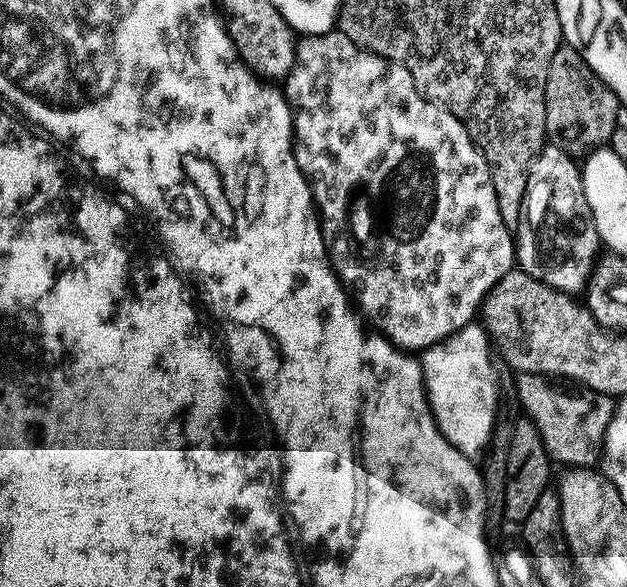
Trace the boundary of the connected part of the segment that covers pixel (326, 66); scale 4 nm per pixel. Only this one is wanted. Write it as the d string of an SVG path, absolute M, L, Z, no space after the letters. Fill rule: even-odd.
M341 32L307 33L297 39L294 48L294 66L284 80L284 97L290 106L292 115L292 138L296 143L293 147L294 158L298 161L300 172L310 184L310 196L316 207L320 225L348 224L348 214L346 213L350 210L350 197L361 186L366 189L366 194L372 204L382 202L382 210L376 215L376 221L382 225L382 239L378 242L378 255L367 266L361 266L358 262L350 262L354 258L352 240L342 240L340 257L338 257L338 246L326 246L326 248L336 248L337 261L333 263L332 269L338 275L338 280L343 287L348 288L349 297L356 303L357 313L367 323L370 321L378 329L375 331L381 337L387 338L397 349L407 352L421 352L427 346L446 338L447 335L454 334L462 326L471 325L479 313L482 300L487 292L508 271L515 269L516 238L506 219L502 216L502 209L490 177L490 165L486 163L485 155L478 149L478 143L470 137L466 125L445 106L425 97L414 83L414 77L410 74L407 66L370 48L359 46L347 34Z

